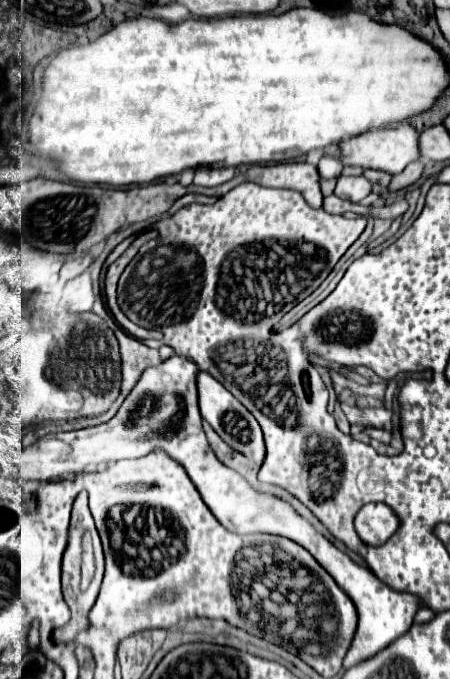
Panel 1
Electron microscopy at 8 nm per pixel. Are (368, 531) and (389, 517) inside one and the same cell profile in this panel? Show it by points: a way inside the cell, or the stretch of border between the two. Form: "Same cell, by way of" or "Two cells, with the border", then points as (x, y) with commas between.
Same cell, by way of (358, 522)

